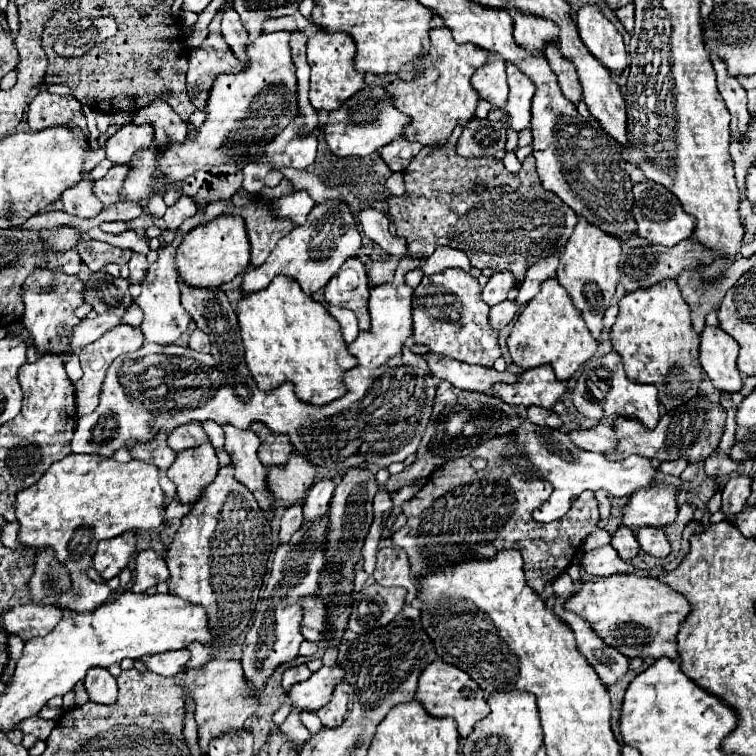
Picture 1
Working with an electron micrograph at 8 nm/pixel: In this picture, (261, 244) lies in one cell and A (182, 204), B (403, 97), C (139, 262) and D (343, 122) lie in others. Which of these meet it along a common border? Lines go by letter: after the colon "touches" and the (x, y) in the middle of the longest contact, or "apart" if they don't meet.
A: apart
B: apart
C: apart
D: apart

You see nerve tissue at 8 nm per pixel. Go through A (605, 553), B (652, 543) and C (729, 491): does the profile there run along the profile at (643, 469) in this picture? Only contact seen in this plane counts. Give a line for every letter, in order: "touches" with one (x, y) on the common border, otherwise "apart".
A: apart
B: apart
C: apart

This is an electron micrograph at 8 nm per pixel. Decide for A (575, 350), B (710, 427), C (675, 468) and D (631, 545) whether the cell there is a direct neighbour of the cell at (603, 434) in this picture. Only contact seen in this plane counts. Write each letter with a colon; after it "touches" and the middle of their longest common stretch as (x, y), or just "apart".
A: apart
B: touches (617, 442)
C: apart
D: apart

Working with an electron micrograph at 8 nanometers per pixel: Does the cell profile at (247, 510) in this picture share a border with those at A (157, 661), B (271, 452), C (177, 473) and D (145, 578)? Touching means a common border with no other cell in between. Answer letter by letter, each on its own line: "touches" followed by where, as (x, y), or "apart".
A: touches (188, 658)
B: apart
C: touches (205, 486)
D: touches (167, 568)

